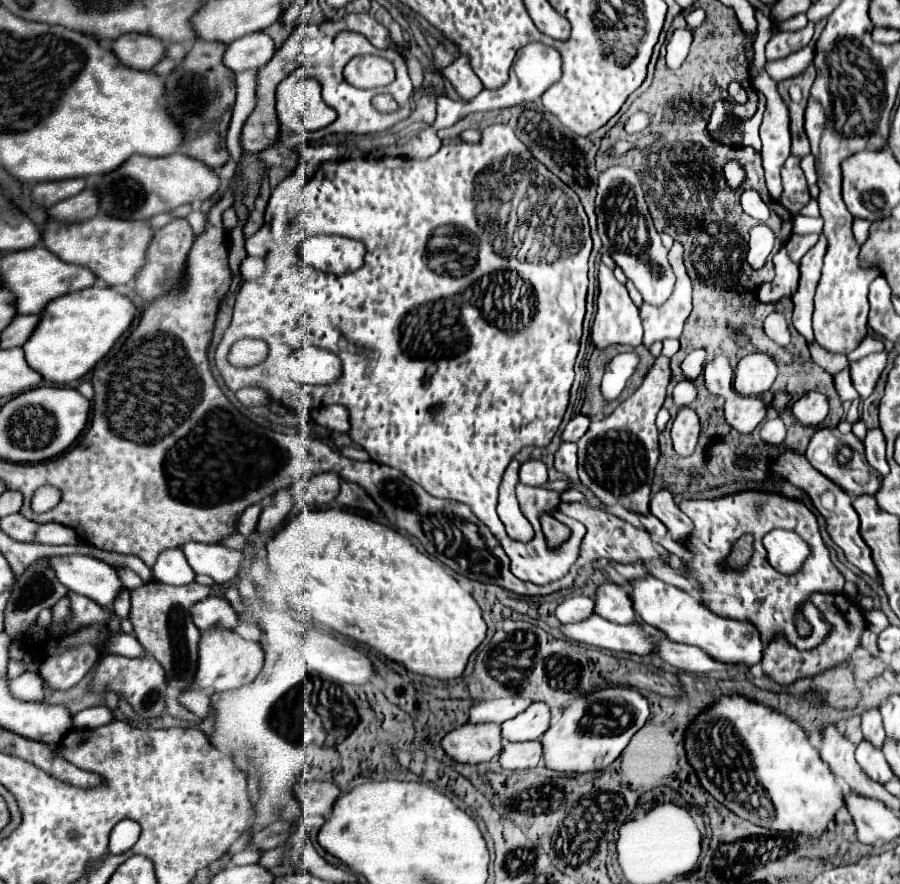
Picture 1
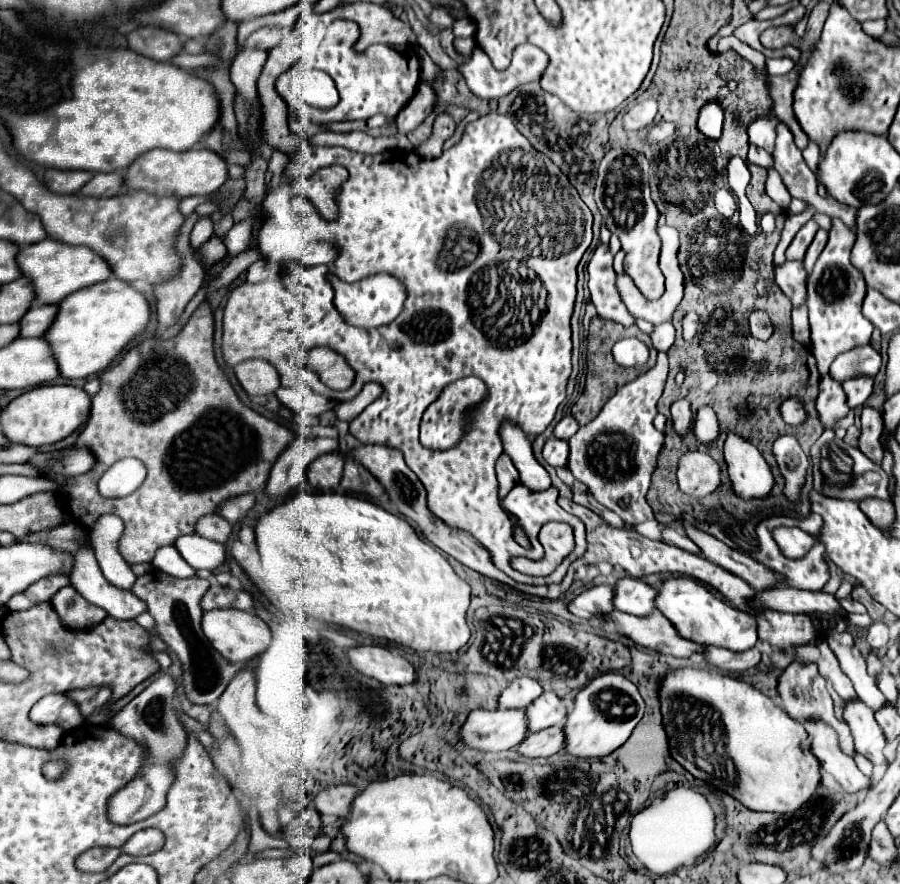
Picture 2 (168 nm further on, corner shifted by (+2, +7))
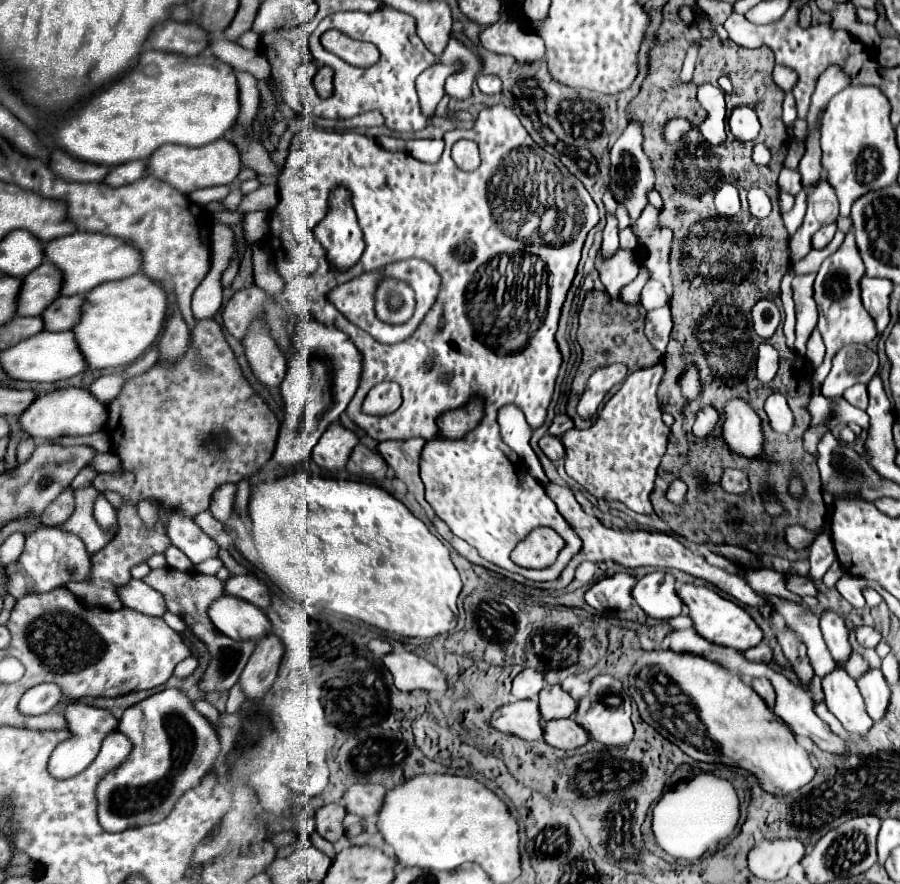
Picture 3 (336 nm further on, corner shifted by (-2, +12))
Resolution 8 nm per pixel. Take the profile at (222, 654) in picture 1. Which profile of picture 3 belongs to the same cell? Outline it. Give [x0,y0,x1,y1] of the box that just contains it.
[208,594,272,640]

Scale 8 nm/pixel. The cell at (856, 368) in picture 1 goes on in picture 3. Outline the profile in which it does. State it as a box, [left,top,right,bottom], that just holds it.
[844,384,868,410]

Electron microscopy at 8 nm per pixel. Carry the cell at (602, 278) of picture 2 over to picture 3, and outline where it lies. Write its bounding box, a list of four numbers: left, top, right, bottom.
[602,214,618,256]

